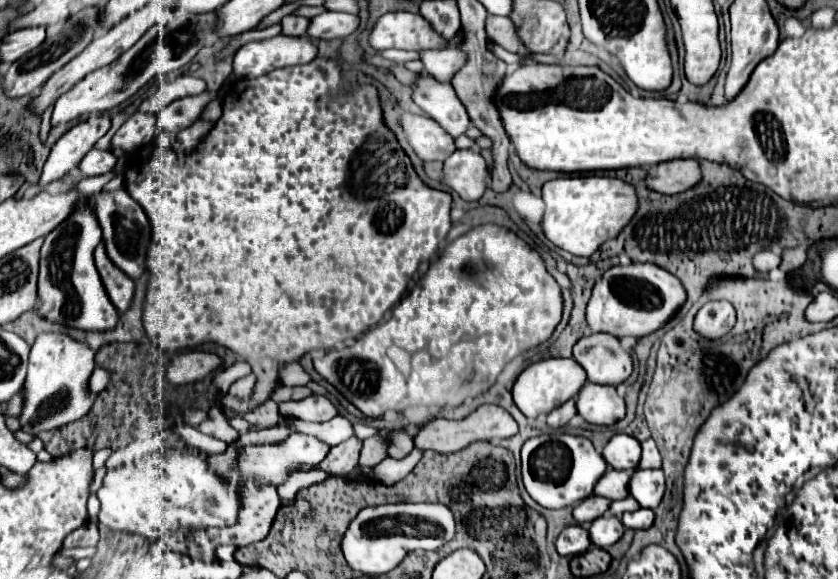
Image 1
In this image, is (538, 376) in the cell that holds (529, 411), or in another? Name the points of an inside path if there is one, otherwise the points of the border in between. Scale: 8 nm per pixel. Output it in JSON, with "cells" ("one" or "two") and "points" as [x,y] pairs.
{"cells":"one","points":[[536,394]]}

